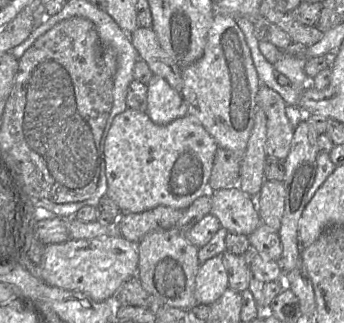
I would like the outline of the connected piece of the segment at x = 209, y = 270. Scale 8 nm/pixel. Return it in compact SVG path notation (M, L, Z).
M221 255L210 258L200 265L195 278L195 302L212 305L229 288L228 274Z

